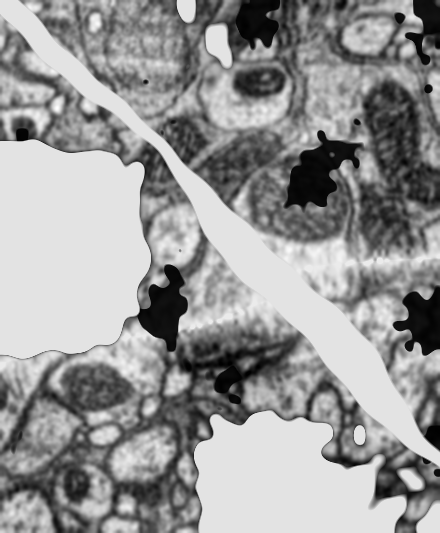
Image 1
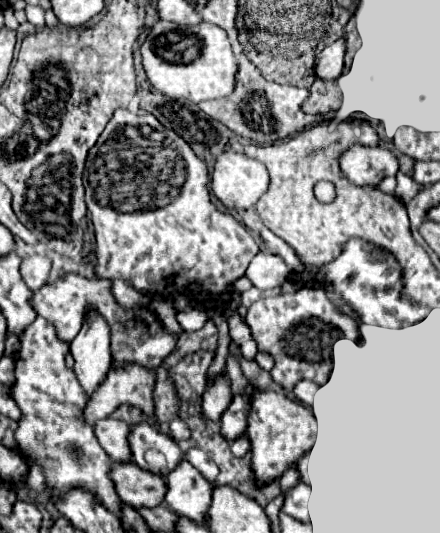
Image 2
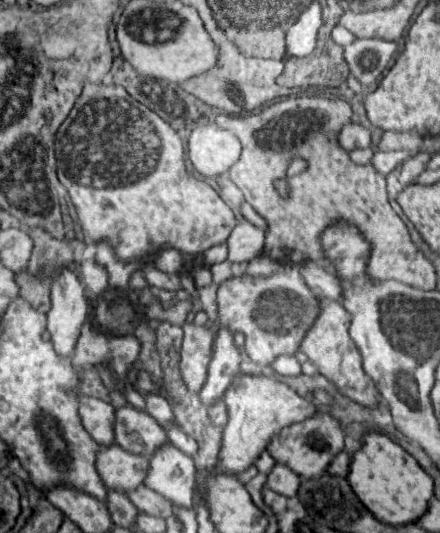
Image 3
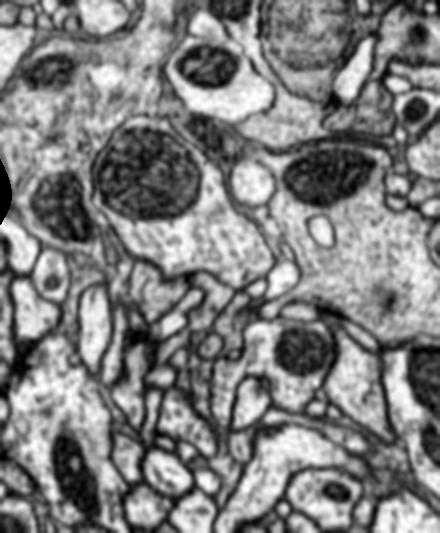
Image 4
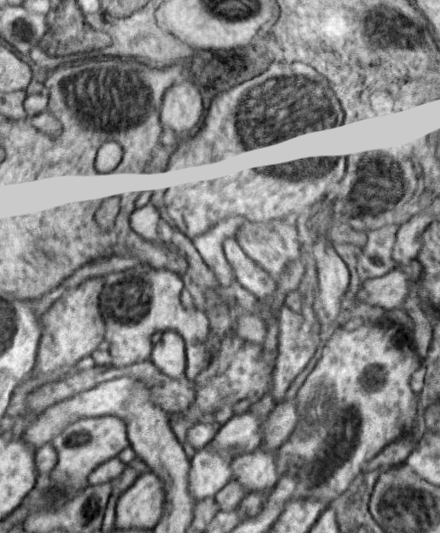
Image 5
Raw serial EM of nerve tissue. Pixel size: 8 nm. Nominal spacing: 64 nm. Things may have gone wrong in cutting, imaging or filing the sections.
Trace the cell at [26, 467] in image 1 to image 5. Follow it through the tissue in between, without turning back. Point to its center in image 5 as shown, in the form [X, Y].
[71, 329]

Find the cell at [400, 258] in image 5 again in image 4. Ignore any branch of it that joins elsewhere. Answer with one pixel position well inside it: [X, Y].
[22, 251]

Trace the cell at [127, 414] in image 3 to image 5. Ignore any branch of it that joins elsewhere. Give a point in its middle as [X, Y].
[241, 436]

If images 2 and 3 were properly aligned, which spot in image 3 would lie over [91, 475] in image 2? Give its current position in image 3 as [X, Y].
[69, 452]

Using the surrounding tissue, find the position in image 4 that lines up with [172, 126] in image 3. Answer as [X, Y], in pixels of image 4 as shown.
[212, 162]

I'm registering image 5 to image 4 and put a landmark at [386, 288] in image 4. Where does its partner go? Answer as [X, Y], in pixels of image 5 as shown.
[45, 235]

